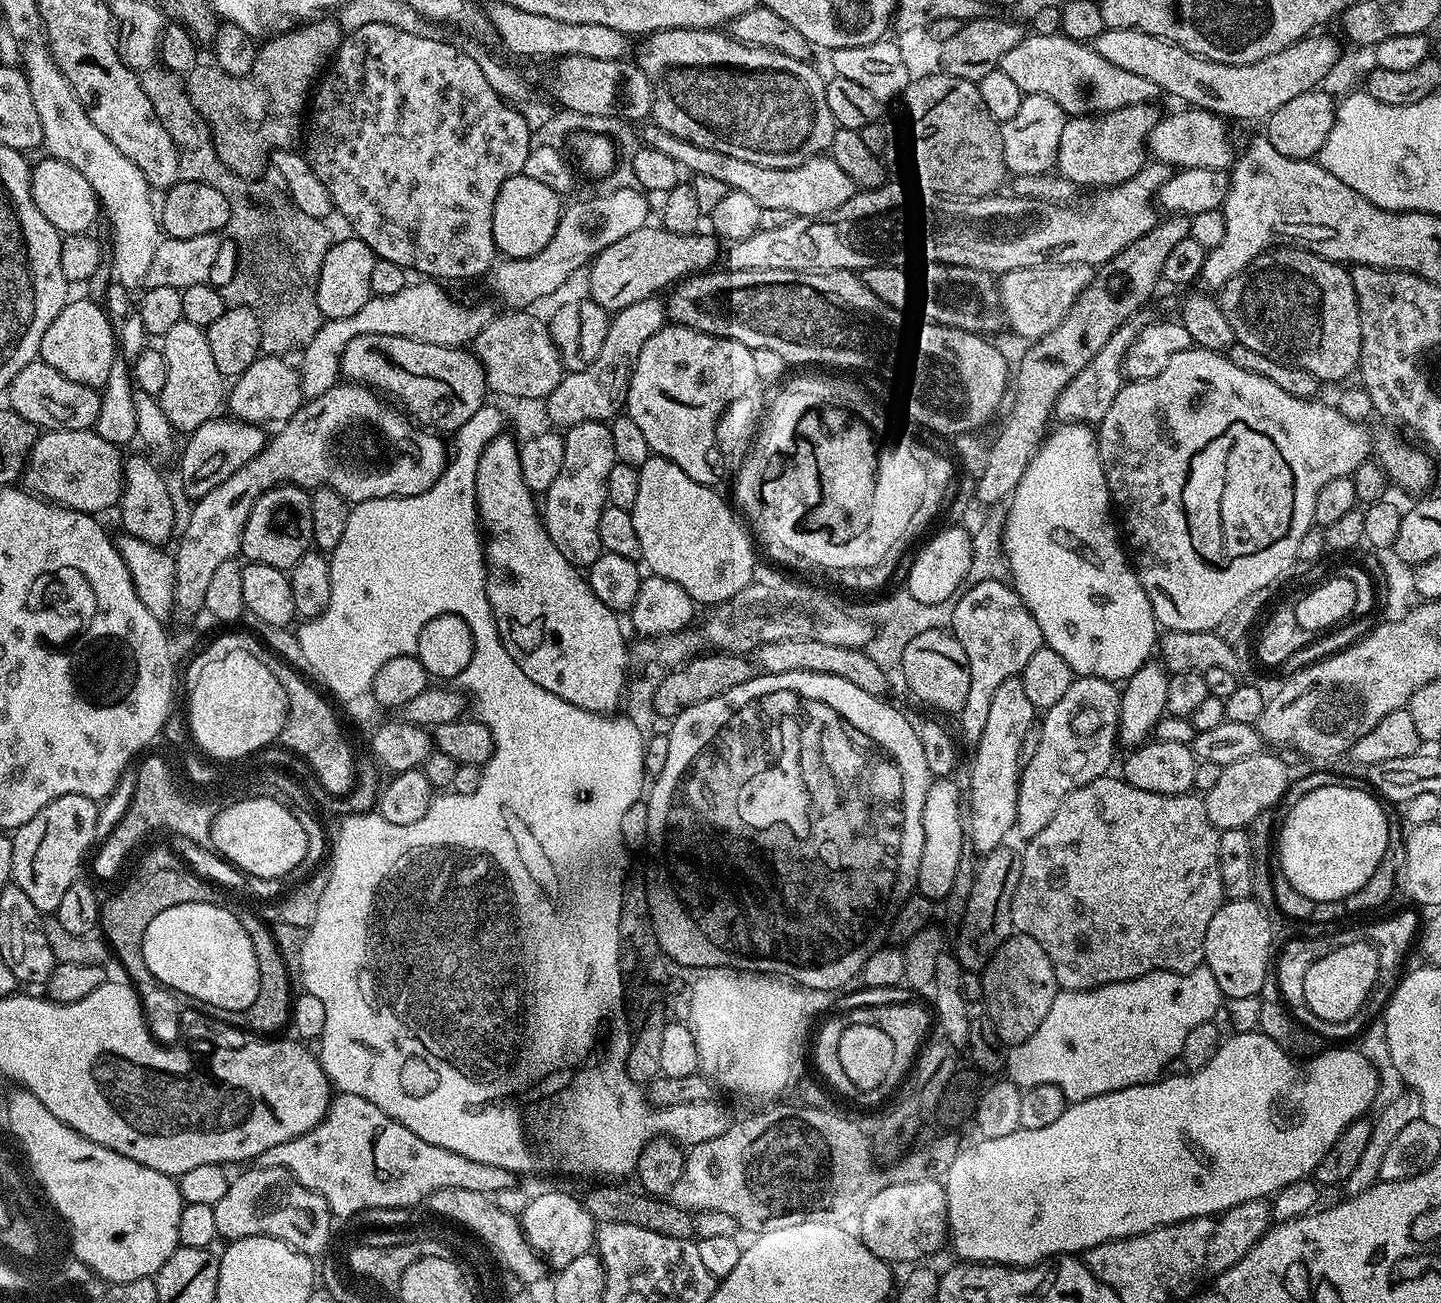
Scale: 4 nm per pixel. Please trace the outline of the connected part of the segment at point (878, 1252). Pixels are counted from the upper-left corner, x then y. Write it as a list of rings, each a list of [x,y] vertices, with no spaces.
[[[939,1180],[934,1182],[906,1182],[905,1184],[887,1184],[866,1206],[864,1213],[858,1217],[858,1235],[860,1241],[870,1250],[870,1254],[884,1261],[885,1265],[908,1264],[916,1266],[927,1256],[932,1256],[940,1247],[945,1247],[949,1239],[948,1229],[948,1203],[946,1202],[946,1190]]]

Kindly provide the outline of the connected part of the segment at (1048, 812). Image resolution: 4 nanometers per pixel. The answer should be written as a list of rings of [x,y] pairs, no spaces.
[[[1081,676],[1073,679],[1070,690],[1066,690],[1066,694],[1062,694],[1062,702],[1054,702],[1054,706],[1050,706],[1042,716],[1042,743],[1038,746],[1038,750],[1034,751],[1034,756],[1026,761],[1020,773],[1020,793],[1018,794],[1018,814],[1016,815],[1017,833],[1021,832],[1024,838],[1031,838],[1034,834],[1038,834],[1038,830],[1044,829],[1050,823],[1050,818],[1054,818],[1054,814],[1058,810],[1058,806],[1062,806],[1062,802],[1074,790],[1078,790],[1082,786],[1086,786],[1086,782],[1094,782],[1094,778],[1109,775],[1112,764],[1112,755],[1118,749],[1118,737],[1120,734],[1120,694],[1121,689],[1117,687],[1113,681],[1103,680],[1102,678],[1094,678],[1093,676]]]

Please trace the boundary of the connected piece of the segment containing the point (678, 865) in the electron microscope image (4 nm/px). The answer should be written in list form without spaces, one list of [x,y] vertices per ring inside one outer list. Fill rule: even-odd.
[[[769,672],[757,674],[750,682],[742,682],[742,686],[726,690],[726,694],[718,694],[718,698],[706,698],[706,702],[698,702],[698,706],[690,706],[674,717],[668,732],[666,766],[651,781],[646,796],[649,810],[647,847],[652,848],[652,860],[656,863],[656,873],[653,876],[651,873],[646,891],[656,942],[664,956],[668,955],[684,968],[740,968],[744,972],[767,972],[818,990],[840,990],[844,988],[843,984],[859,977],[866,958],[885,943],[892,917],[913,895],[924,845],[922,810],[926,806],[926,790],[930,783],[926,755],[917,725],[912,725],[886,701],[853,680],[830,672]]]

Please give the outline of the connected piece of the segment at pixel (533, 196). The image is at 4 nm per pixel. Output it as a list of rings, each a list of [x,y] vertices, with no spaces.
[[[511,176],[502,182],[494,202],[494,242],[497,253],[507,259],[530,258],[538,254],[554,236],[562,213],[561,193],[543,182],[525,176]]]

